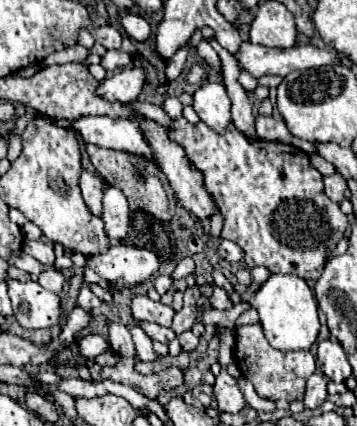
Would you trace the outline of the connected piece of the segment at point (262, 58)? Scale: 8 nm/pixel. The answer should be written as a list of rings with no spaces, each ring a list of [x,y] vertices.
[[[242,42],[234,54],[234,60],[242,70],[248,70],[254,78],[264,74],[270,76],[286,76],[294,70],[318,68],[324,64],[336,64],[338,54],[332,50],[320,50],[312,44],[294,46],[288,50],[258,46],[252,42]]]

